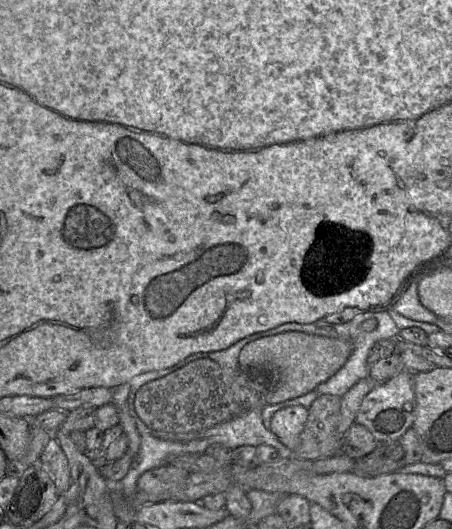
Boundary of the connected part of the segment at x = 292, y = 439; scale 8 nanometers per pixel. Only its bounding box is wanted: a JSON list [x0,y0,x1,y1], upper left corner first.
[270,405,308,456]

